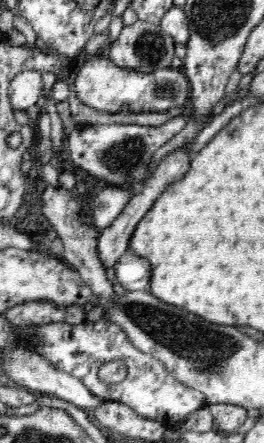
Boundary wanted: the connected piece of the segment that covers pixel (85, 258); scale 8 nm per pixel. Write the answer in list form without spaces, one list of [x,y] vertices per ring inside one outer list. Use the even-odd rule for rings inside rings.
[[[49,185],[42,193],[42,213],[48,223],[58,232],[58,238],[63,242],[63,252],[60,254],[60,258],[74,267],[80,274],[82,281],[90,286],[97,297],[104,297],[105,299],[111,299],[111,301],[116,300],[116,294],[112,288],[114,283],[106,278],[106,269],[102,265],[97,252],[98,231],[94,227],[87,227],[80,222],[82,205],[77,197],[72,197],[70,191],[63,191]]]

